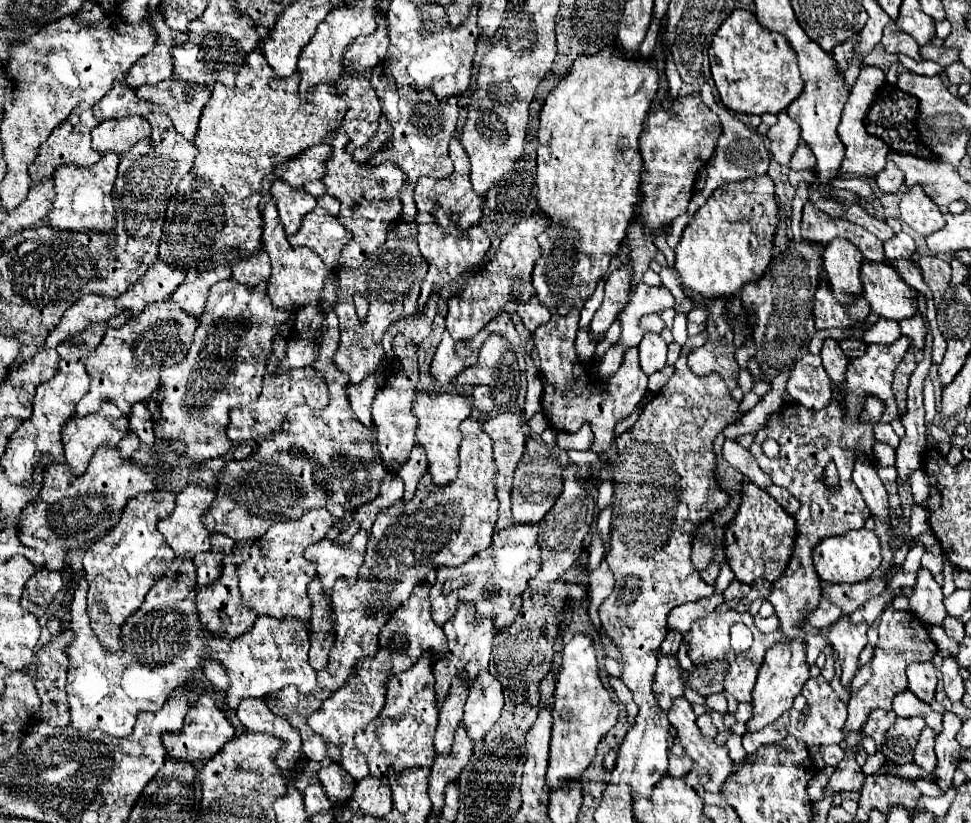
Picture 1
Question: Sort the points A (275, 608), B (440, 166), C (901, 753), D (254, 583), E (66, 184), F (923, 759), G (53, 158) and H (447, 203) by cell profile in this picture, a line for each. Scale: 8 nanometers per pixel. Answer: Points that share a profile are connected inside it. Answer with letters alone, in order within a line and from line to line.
A D
B
C
E
F
G
H

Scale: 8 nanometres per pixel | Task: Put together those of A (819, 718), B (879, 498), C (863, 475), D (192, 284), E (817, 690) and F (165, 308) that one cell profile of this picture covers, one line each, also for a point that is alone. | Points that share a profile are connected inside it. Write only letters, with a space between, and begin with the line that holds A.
A E
B C
D
F

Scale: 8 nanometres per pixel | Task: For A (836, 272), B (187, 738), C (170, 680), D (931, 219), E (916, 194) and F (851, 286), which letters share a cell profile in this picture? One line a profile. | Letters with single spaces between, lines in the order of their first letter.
A F
B
C
D E

